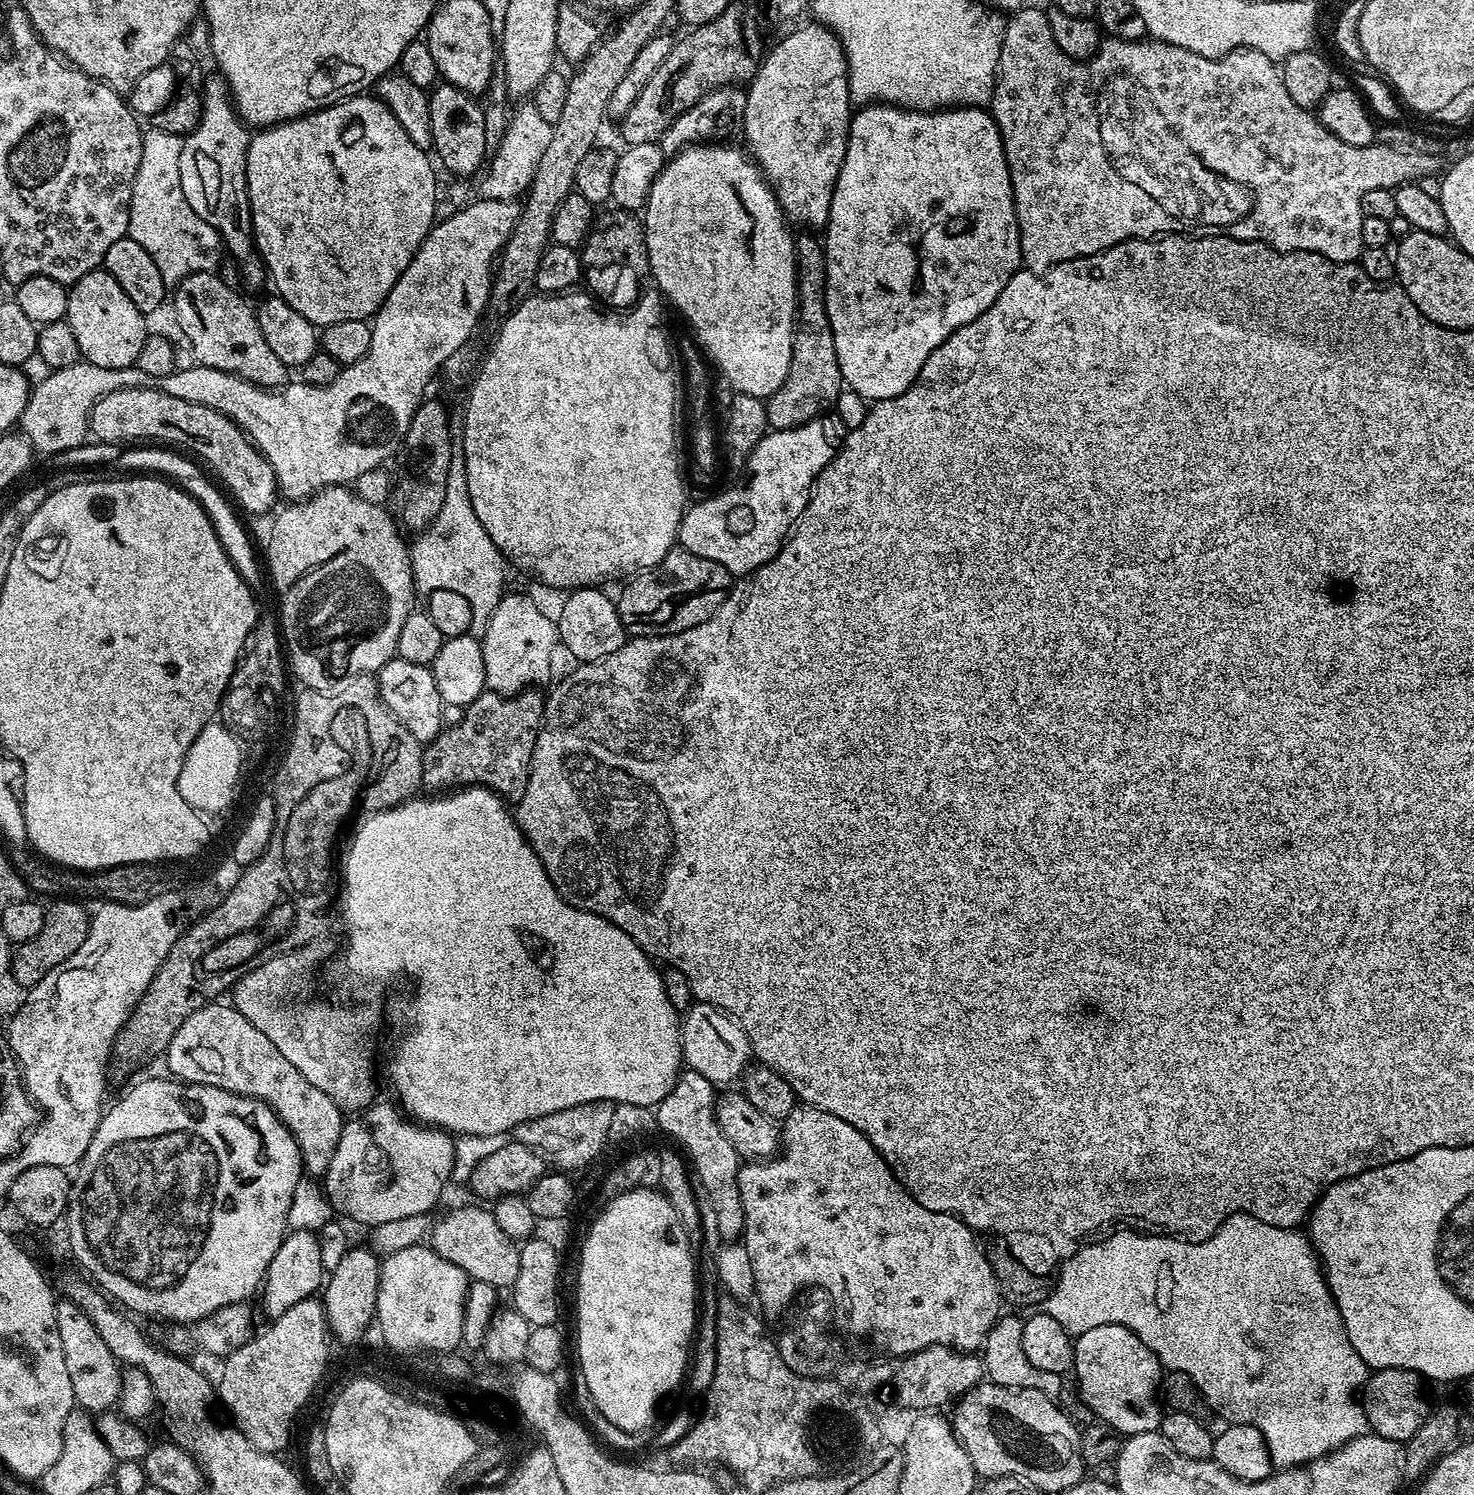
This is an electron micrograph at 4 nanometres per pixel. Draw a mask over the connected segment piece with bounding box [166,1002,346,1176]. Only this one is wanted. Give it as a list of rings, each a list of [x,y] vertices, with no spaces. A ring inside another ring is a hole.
[[[213,1002],[202,1006],[202,1010],[194,1010],[194,1014],[190,1014],[186,1022],[178,1026],[174,1038],[170,1038],[167,1056],[168,1068],[172,1071],[169,1073],[183,1083],[218,1086],[222,1090],[239,1092],[242,1096],[266,1102],[280,1115],[280,1121],[296,1135],[300,1157],[304,1159],[304,1172],[312,1176],[325,1175],[330,1160],[334,1158],[338,1138],[342,1138],[345,1113],[333,1100],[326,1098],[318,1086],[310,1086],[310,1082],[306,1082],[306,1078],[302,1078],[295,1066],[279,1052],[278,1046],[274,1046],[274,1042],[270,1042],[270,1038],[266,1038],[266,1034],[262,1034],[262,1030],[258,1030],[258,1026],[254,1026],[254,1022],[250,1022],[231,1003]]]

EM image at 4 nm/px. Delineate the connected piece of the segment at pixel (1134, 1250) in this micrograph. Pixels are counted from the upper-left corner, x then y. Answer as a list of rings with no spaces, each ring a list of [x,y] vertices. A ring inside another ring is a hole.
[[[1235,1212],[1227,1216],[1220,1224],[1220,1229],[1208,1240],[1193,1244],[1190,1240],[1182,1240],[1174,1236],[1150,1236],[1135,1230],[1117,1230],[1103,1240],[1096,1240],[1085,1248],[1079,1248],[1075,1256],[1067,1257],[1051,1285],[1042,1310],[1050,1314],[1062,1325],[1069,1336],[1075,1338],[1086,1334],[1086,1330],[1094,1330],[1094,1326],[1117,1324],[1126,1326],[1149,1350],[1160,1359],[1161,1365],[1168,1372],[1181,1372],[1191,1378],[1204,1396],[1204,1403],[1213,1413],[1234,1424],[1249,1424],[1262,1432],[1266,1438],[1266,1446],[1270,1450],[1270,1458],[1277,1469],[1299,1468],[1311,1464],[1319,1456],[1326,1456],[1336,1448],[1341,1448],[1359,1436],[1369,1435],[1368,1419],[1364,1413],[1363,1403],[1358,1399],[1362,1389],[1368,1383],[1370,1369],[1362,1358],[1358,1358],[1358,1350],[1350,1346],[1350,1338],[1346,1338],[1346,1330],[1342,1322],[1342,1314],[1338,1314],[1338,1306],[1324,1281],[1324,1270],[1316,1251],[1312,1249],[1312,1241],[1303,1231],[1296,1228],[1279,1228],[1270,1226],[1270,1222],[1262,1222],[1245,1212]]]

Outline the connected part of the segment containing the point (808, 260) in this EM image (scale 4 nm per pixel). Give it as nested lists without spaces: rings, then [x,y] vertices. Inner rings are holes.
[[[804,234],[808,236],[799,237],[796,240],[796,275],[798,277],[798,291],[796,294],[796,328],[792,331],[792,357],[790,358],[790,370],[786,370],[786,382],[782,382],[782,386],[778,386],[778,390],[774,390],[774,394],[769,396],[766,401],[766,418],[768,419],[768,427],[772,430],[790,430],[802,426],[806,422],[810,422],[815,416],[823,416],[835,405],[838,394],[845,391],[846,385],[842,378],[842,370],[838,366],[838,350],[834,350],[834,330],[830,326],[830,318],[826,310],[826,298],[824,297],[824,275],[826,274],[826,258],[824,257],[824,246],[819,239],[816,240],[815,235]]]

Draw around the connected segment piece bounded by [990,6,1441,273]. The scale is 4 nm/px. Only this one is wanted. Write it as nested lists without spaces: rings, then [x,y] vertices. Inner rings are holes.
[[[1021,7],[1019,10],[1013,11],[1007,17],[1004,26],[1004,37],[1002,38],[1002,50],[998,58],[998,70],[996,71],[996,89],[992,95],[992,103],[990,111],[996,125],[1000,131],[1002,138],[1002,146],[1006,154],[1006,166],[1010,170],[1010,178],[1012,179],[1012,193],[1014,194],[1014,210],[1016,211],[1016,221],[1018,222],[1018,230],[1020,231],[1020,258],[1023,267],[1029,272],[1049,272],[1055,264],[1062,262],[1070,262],[1074,258],[1082,258],[1083,256],[1093,256],[1099,252],[1105,252],[1107,248],[1112,248],[1116,244],[1121,244],[1124,240],[1142,240],[1145,238],[1159,238],[1165,234],[1199,234],[1204,229],[1204,224],[1208,224],[1208,230],[1216,230],[1216,236],[1228,236],[1228,224],[1232,224],[1232,220],[1238,218],[1238,214],[1242,214],[1248,208],[1248,198],[1242,190],[1238,190],[1238,182],[1236,180],[1244,180],[1244,184],[1252,184],[1252,188],[1256,188],[1256,192],[1260,192],[1260,208],[1256,208],[1256,216],[1252,216],[1252,220],[1244,220],[1244,224],[1236,224],[1236,228],[1232,228],[1232,237],[1236,240],[1260,240],[1264,244],[1269,244],[1272,248],[1277,248],[1280,252],[1313,252],[1314,254],[1322,254],[1326,258],[1330,258],[1330,262],[1342,262],[1343,264],[1355,264],[1359,261],[1360,256],[1364,253],[1364,243],[1362,242],[1362,222],[1364,215],[1362,214],[1362,194],[1366,194],[1366,190],[1378,190],[1379,188],[1392,188],[1409,182],[1419,181],[1421,176],[1435,176],[1441,171],[1440,160],[1430,154],[1402,154],[1399,150],[1394,150],[1390,145],[1372,143],[1370,146],[1350,146],[1350,142],[1342,142],[1342,138],[1334,138],[1334,134],[1330,130],[1326,130],[1326,126],[1322,126],[1319,119],[1309,109],[1298,106],[1298,102],[1294,102],[1294,98],[1290,98],[1290,94],[1286,94],[1286,86],[1284,85],[1284,77],[1281,69],[1278,67],[1277,61],[1270,59],[1266,54],[1262,54],[1260,50],[1250,48],[1236,48],[1233,52],[1220,57],[1217,60],[1203,57],[1202,54],[1194,54],[1190,50],[1182,50],[1182,46],[1170,46],[1161,40],[1145,38],[1143,40],[1118,40],[1115,38],[1101,39],[1100,49],[1094,53],[1088,60],[1075,60],[1066,54],[1062,54],[1062,50],[1058,50],[1058,42],[1054,42],[1054,34],[1050,34],[1050,22],[1047,15],[1043,11],[1039,12],[1036,8]],[[1191,160],[1197,160],[1200,164],[1205,164],[1212,172],[1228,172],[1228,180],[1224,180],[1220,184],[1220,188],[1216,188],[1216,184],[1212,180],[1204,180],[1204,176],[1200,173],[1200,168],[1196,164],[1192,164],[1187,168],[1186,165]],[[1224,192],[1228,194],[1234,193],[1234,201],[1230,197],[1224,196]]]

